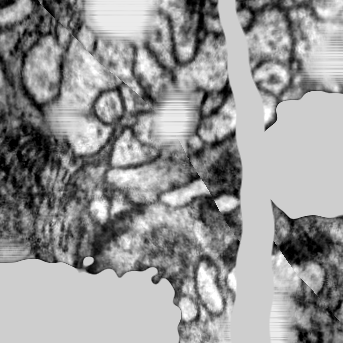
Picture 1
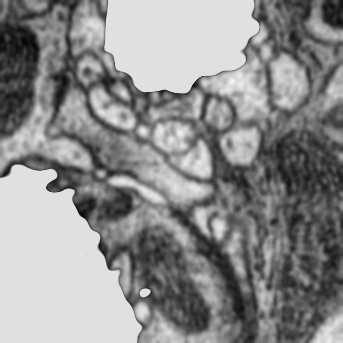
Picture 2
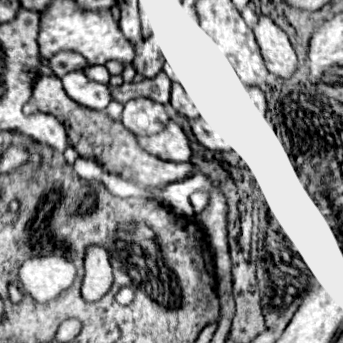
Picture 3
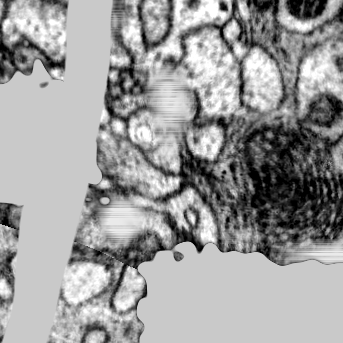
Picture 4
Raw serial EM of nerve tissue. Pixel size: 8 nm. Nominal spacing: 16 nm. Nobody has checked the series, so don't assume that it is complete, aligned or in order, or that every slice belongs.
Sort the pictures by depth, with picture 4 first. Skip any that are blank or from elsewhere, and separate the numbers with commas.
4, 3, 2, 1

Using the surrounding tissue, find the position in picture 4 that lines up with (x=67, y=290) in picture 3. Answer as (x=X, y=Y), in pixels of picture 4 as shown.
(x=99, y=298)

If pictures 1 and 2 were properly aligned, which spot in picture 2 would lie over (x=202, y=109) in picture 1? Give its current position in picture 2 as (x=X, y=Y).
(x=131, y=98)

